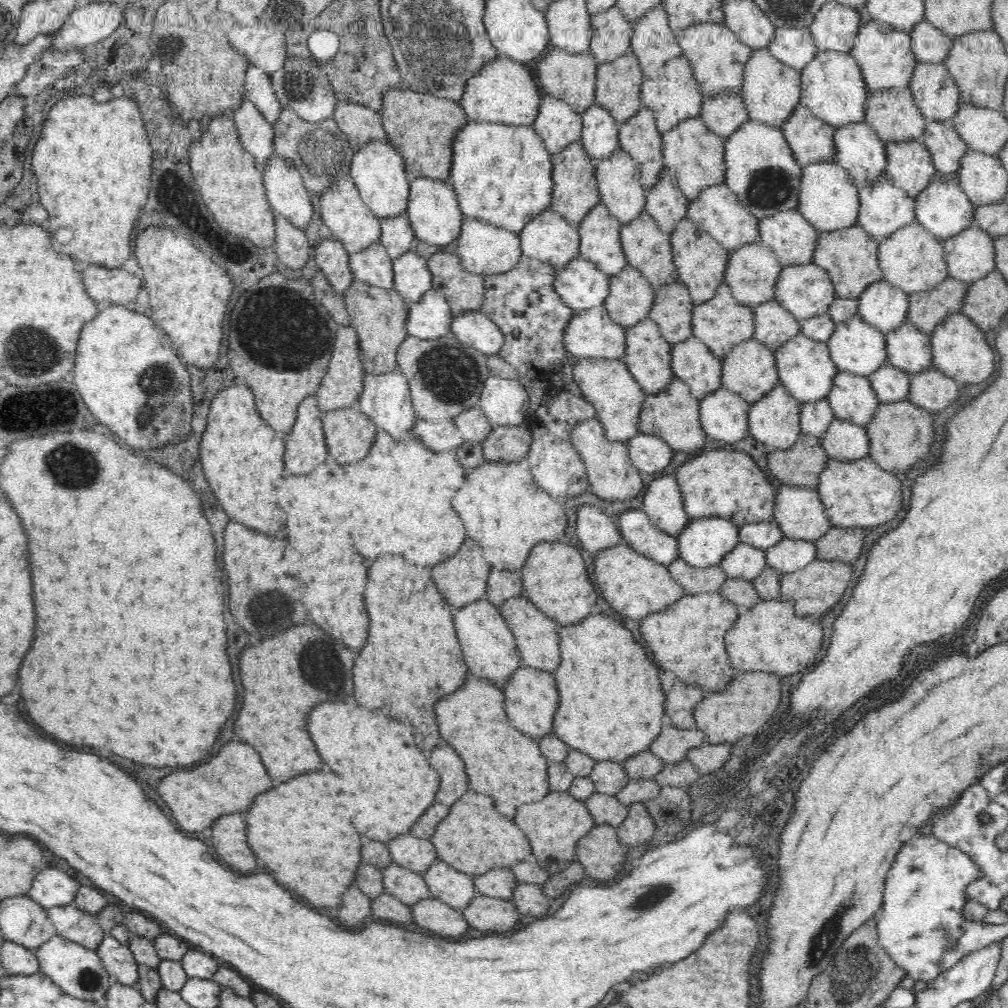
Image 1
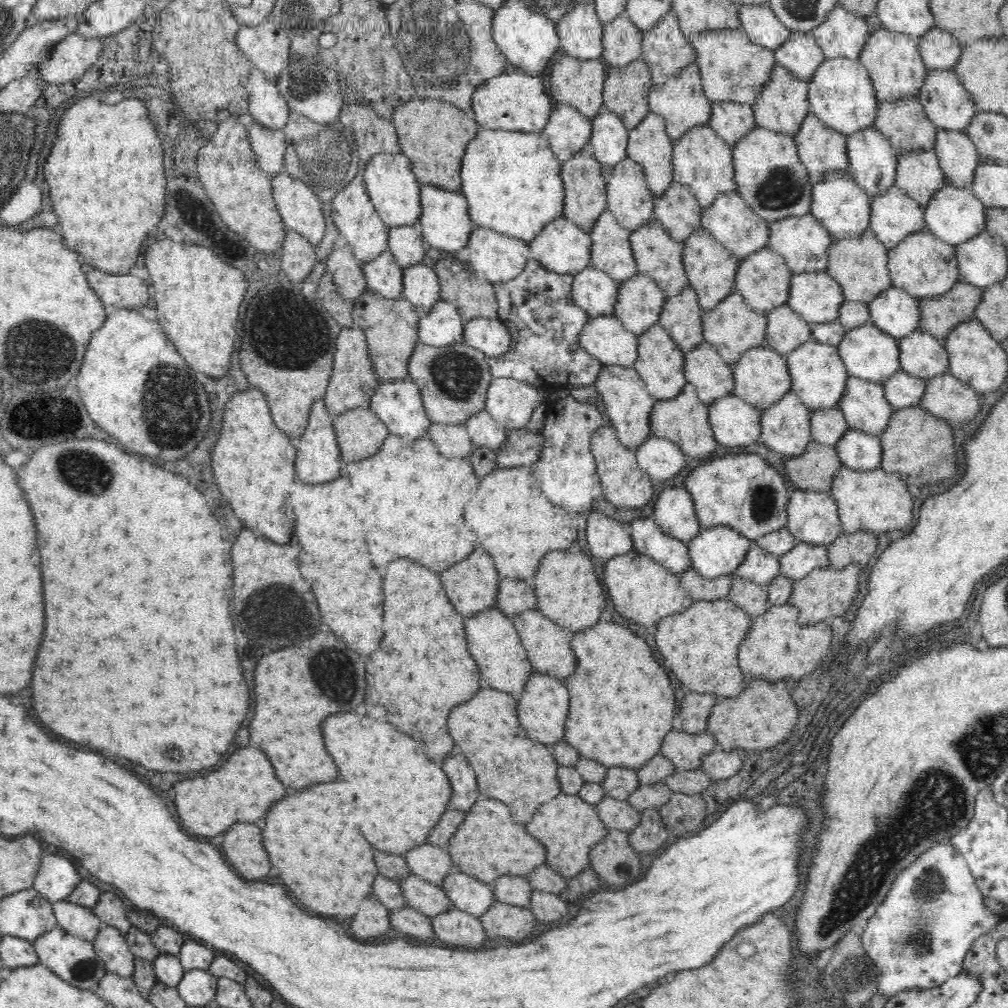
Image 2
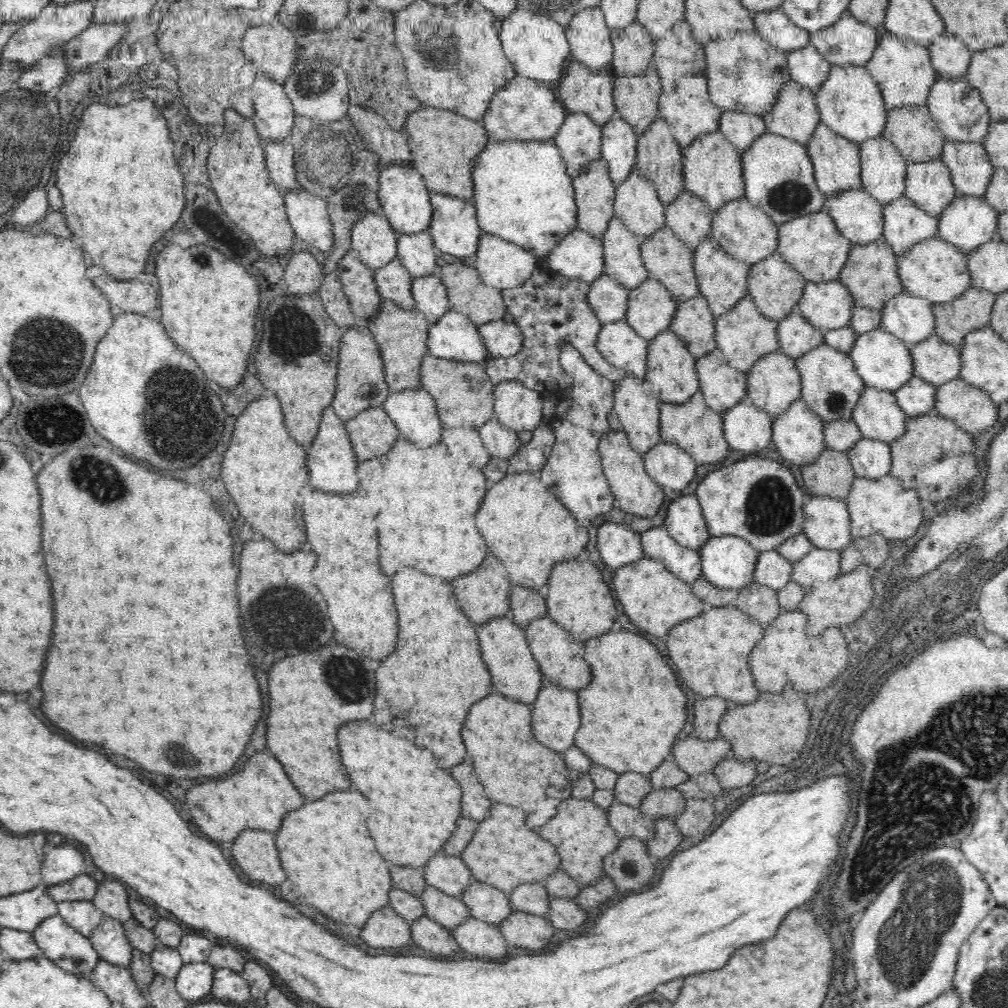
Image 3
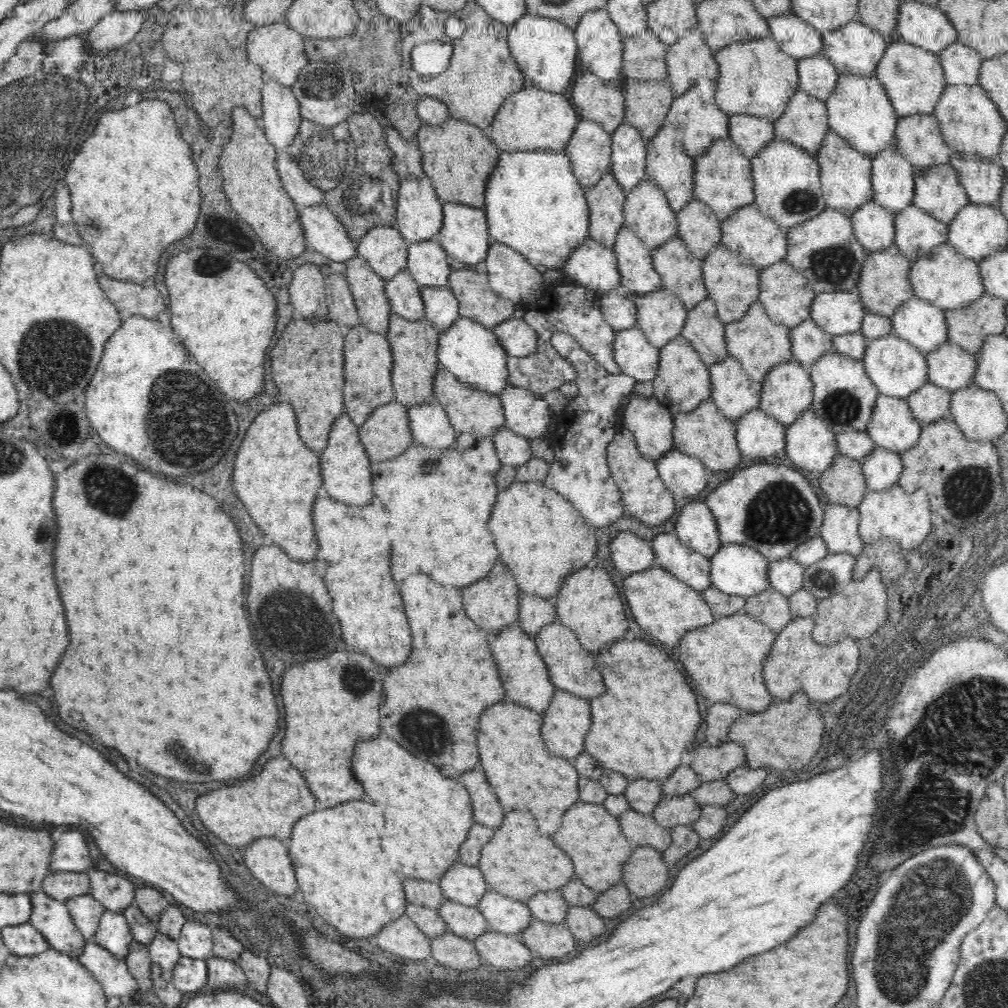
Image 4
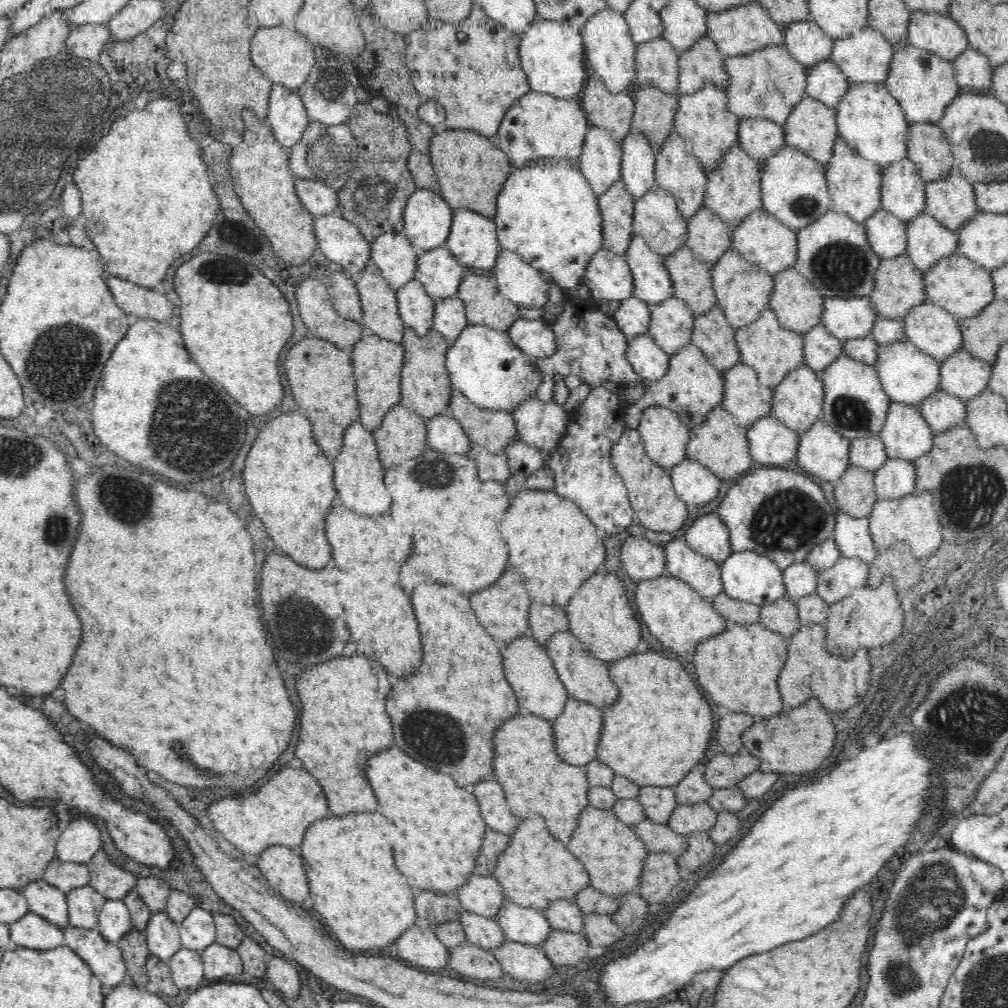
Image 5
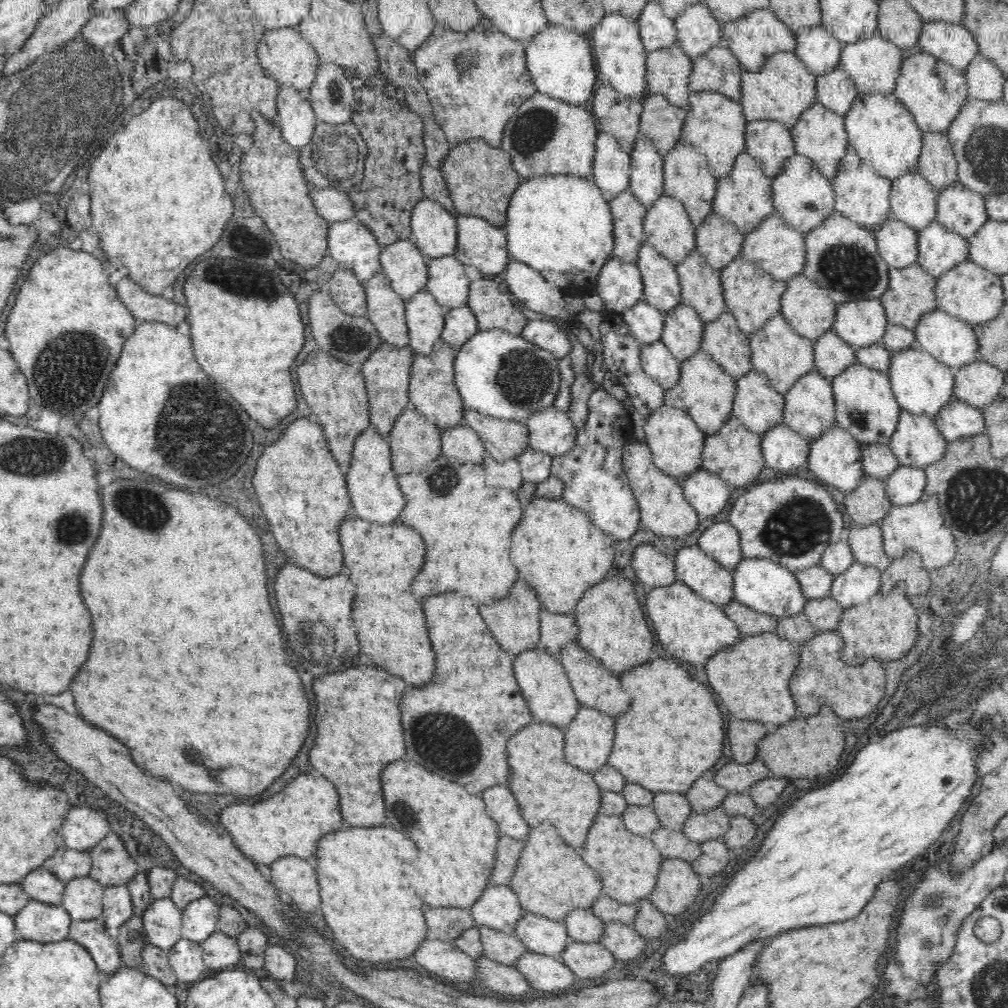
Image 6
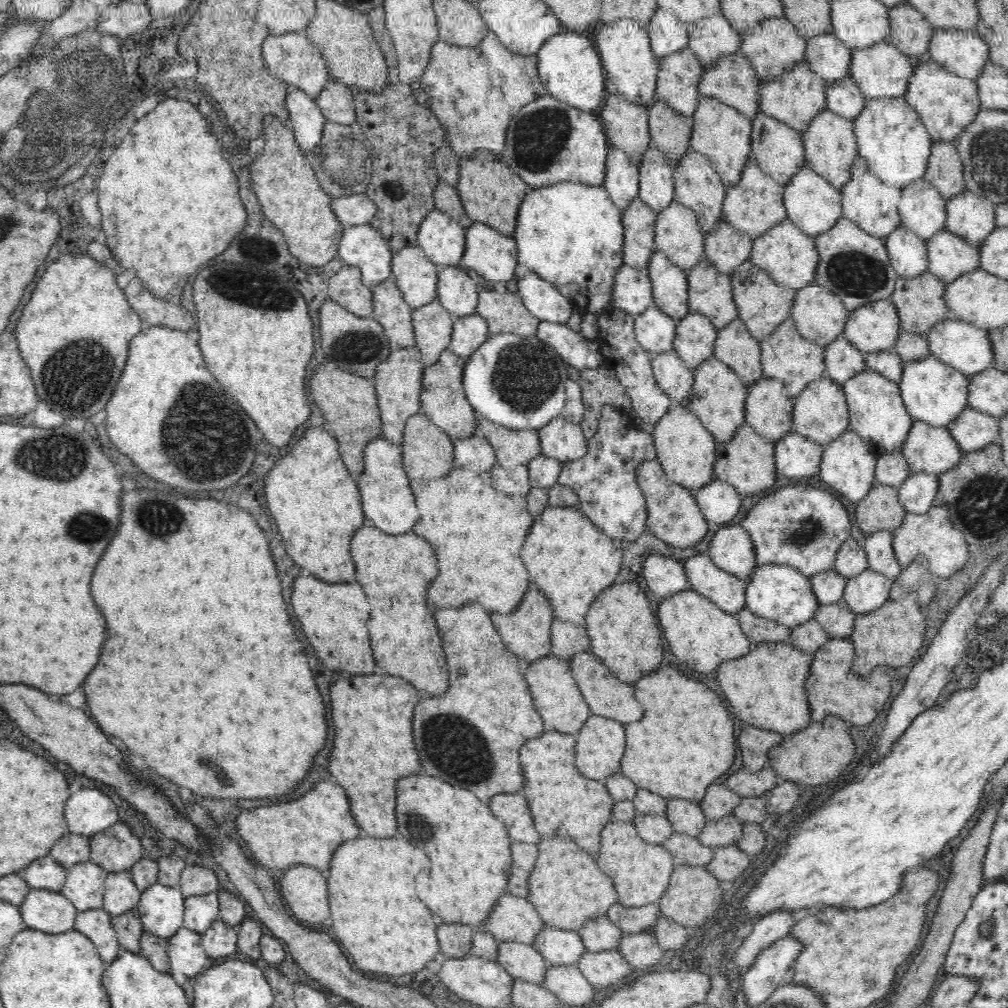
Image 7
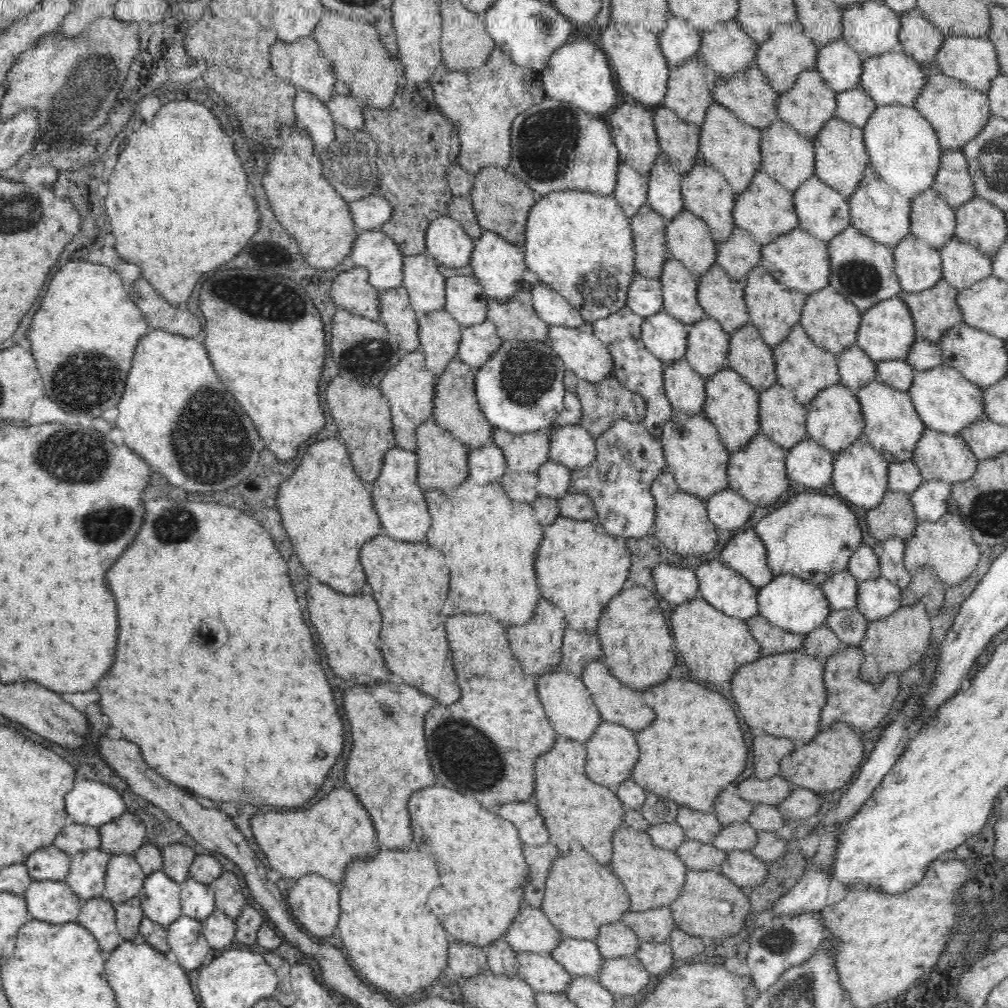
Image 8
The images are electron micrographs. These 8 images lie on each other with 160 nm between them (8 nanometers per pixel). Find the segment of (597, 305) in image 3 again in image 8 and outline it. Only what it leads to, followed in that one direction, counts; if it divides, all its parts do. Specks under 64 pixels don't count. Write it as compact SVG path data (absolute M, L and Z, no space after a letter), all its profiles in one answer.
M661 310L643 319L641 339L649 352L668 366L686 360L687 328L683 322Z

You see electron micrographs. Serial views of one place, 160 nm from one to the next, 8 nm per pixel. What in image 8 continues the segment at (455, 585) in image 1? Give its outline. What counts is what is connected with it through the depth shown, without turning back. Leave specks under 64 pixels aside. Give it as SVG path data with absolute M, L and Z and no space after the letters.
M540 600L534 612L534 620L528 624L520 624L520 626L510 626L508 628L509 646L517 656L519 663L530 676L540 676L548 673L548 670L562 668L561 646L564 631L568 627L564 620L564 614L560 614L560 610L548 602L548 600Z

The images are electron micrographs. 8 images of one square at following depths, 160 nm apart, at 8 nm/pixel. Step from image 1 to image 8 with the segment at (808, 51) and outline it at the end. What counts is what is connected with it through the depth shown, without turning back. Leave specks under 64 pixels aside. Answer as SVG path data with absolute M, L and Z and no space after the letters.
M860 86L856 89L840 91L837 100L836 117L863 129L877 105Z

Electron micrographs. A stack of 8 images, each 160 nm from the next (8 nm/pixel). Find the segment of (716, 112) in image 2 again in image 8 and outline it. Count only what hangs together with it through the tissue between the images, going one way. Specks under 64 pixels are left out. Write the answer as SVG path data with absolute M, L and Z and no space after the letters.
M781 119L761 131L760 152L761 170L778 181L786 190L796 191L806 179L815 175L816 159L813 141Z

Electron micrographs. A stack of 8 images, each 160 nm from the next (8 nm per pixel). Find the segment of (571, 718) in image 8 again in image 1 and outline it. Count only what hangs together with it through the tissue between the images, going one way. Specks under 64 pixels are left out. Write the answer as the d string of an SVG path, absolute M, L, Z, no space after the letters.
M484 598L455 608L452 613L458 644L460 644L462 656L464 656L463 661L466 662L468 670L472 672L472 676L484 677L501 687L509 674L522 664L514 637L505 625L499 609Z

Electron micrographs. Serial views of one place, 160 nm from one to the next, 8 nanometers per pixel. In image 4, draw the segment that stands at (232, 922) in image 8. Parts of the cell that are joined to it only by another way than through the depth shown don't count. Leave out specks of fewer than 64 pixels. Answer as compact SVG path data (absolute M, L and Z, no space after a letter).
M213 955L205 962L208 969L208 988L240 992L248 985L246 973L238 963L227 959L218 959Z

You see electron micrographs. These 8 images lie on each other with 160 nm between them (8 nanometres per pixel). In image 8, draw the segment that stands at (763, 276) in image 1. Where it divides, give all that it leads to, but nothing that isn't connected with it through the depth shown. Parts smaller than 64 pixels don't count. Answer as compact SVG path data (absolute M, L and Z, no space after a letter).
M828 285L806 296L799 323L814 344L838 355L842 354L844 349L849 349L857 344L857 330L862 314L862 310L857 308L853 302L838 294L832 286Z

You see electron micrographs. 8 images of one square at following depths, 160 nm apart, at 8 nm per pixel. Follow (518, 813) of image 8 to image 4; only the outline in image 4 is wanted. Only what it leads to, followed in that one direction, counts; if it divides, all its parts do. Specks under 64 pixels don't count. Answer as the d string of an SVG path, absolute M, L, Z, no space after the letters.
M468 770L462 776L462 784L466 786L468 794L470 794L471 802L471 818L474 822L489 826L496 829L500 826L500 818L502 816L502 808L496 802L496 796L492 794L490 786L486 784L484 772L482 770Z

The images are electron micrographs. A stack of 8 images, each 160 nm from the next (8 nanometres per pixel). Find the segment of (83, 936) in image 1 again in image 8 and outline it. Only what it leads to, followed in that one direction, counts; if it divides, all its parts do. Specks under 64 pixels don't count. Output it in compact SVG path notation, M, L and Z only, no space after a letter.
M100 847L72 856L64 881L82 900L102 897L110 857L111 855Z

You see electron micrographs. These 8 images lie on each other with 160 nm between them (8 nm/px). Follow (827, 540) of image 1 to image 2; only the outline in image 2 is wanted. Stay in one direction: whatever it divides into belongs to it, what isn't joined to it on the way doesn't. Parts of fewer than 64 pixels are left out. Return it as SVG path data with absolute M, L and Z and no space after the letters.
M855 530L841 532L830 544L827 544L829 565L843 569L849 564L866 566L877 546L877 534L872 531Z

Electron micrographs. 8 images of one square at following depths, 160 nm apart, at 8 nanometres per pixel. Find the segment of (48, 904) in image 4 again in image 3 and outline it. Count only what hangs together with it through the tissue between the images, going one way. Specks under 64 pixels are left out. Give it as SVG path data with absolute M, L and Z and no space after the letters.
M59 914L40 922L31 934L42 956L73 976L89 978L101 962L90 938L76 933Z

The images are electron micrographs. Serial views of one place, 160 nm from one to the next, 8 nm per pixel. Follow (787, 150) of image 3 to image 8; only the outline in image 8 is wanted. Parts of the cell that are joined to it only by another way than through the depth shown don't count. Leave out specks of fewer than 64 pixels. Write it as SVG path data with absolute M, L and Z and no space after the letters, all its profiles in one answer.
M816 175L806 179L793 192L793 204L795 204L797 218L799 218L799 226L821 241L828 242L851 225L849 221L849 198L836 192Z

